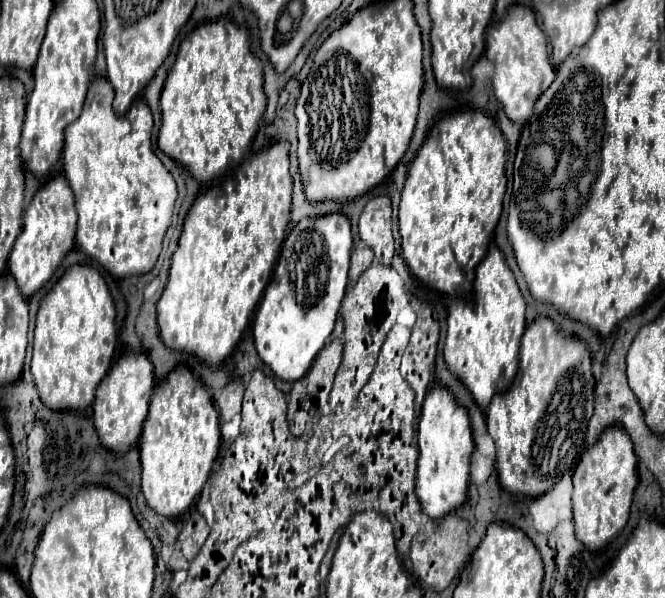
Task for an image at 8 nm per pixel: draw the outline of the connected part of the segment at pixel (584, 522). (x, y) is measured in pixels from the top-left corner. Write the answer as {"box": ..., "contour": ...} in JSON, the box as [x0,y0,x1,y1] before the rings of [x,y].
{"box":[572,426,638,550],"contour":[[[620,426],[604,430],[604,434],[600,434],[600,438],[580,456],[572,476],[574,524],[576,538],[580,538],[580,542],[584,542],[584,546],[588,546],[590,550],[598,550],[608,544],[626,526],[632,494],[638,484],[636,464],[638,458],[634,454],[632,440]]]}

